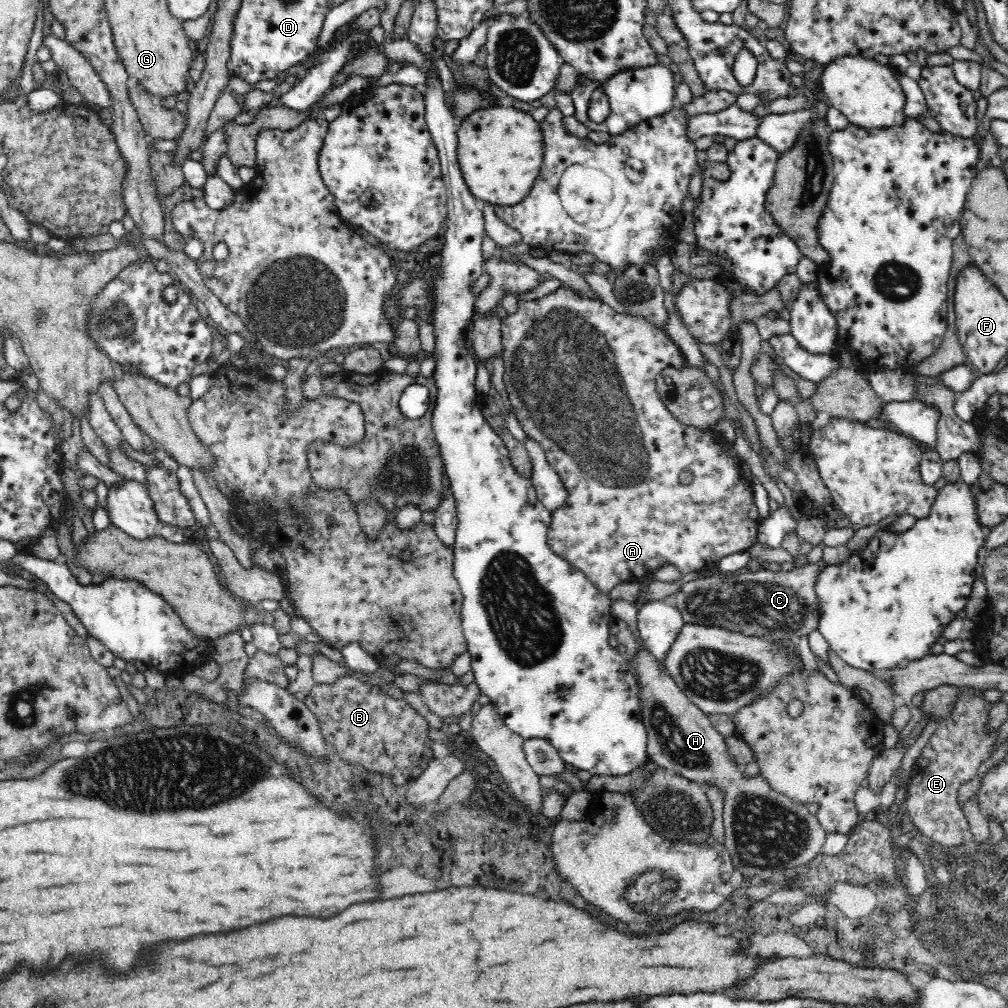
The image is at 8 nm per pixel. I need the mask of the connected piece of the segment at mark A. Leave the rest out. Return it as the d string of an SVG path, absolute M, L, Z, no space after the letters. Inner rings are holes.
M558 290L543 298L519 302L519 307L514 314L506 315L501 326L501 342L503 345L502 357L504 357L505 370L503 374L505 390L507 391L511 406L517 415L525 433L534 438L545 452L546 460L560 477L567 495L564 504L553 511L550 526L548 528L548 544L560 558L567 560L572 566L581 570L590 579L598 591L607 594L622 582L645 582L661 566L671 564L676 566L683 574L694 570L705 570L716 567L724 556L747 551L750 546L758 541L758 529L761 523L758 506L754 503L754 491L743 470L739 467L740 458L732 447L732 444L722 439L720 433L714 429L702 429L696 426L688 426L680 422L658 400L659 388L657 384L658 374L664 372L664 368L684 370L688 366L682 350L671 340L661 328L640 315L618 313L599 299L592 301L586 297L578 297L572 290ZM628 380L640 380L644 382L644 402L652 408L660 408L660 440L650 440L648 444L642 440L642 432L636 424L636 414L632 412L634 404L628 392ZM682 471L690 471L693 480L690 484L683 485L679 481Z

